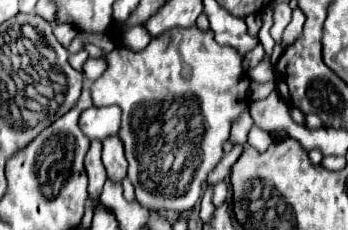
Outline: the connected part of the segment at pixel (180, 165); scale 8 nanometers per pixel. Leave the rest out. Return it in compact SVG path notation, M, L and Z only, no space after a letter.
M196 25L188 29L170 29L158 39L152 39L142 51L116 47L106 53L94 45L86 45L86 51L90 57L102 57L106 61L106 71L92 83L92 101L94 105L118 105L122 109L120 139L124 141L126 159L130 165L128 177L136 189L136 201L152 211L192 209L202 195L208 173L224 155L222 145L230 137L232 121L248 109L250 81L242 69L242 57L238 51L218 45L210 29L202 31Z

